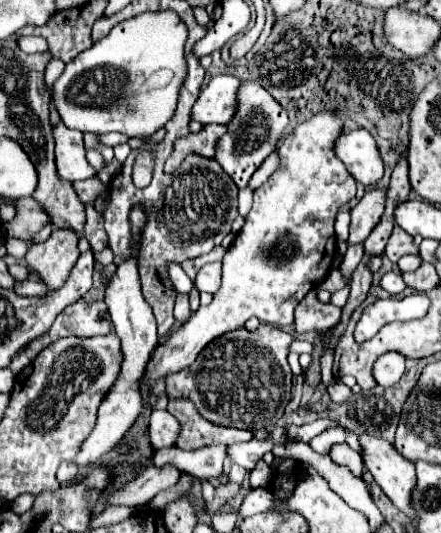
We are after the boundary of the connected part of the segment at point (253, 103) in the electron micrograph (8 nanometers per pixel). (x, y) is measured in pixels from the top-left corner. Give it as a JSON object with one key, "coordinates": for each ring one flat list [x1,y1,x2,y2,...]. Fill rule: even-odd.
{"coordinates":[[241,81,237,89,237,111,227,123,227,133,221,135,215,145,215,161,223,167,223,171,233,179,239,189,247,187,257,167,277,149,277,141,281,139,287,123,287,111,273,99,271,93,267,93,267,89,263,89,259,81]]}

